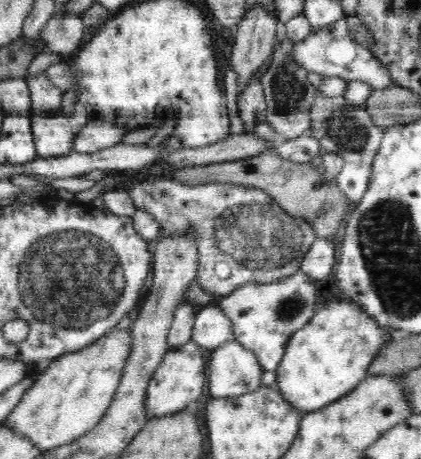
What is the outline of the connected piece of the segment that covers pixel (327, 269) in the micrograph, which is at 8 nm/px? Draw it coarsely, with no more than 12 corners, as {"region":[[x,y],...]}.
{"region":[[316,237],[299,266],[309,281],[337,263],[333,240]]}

